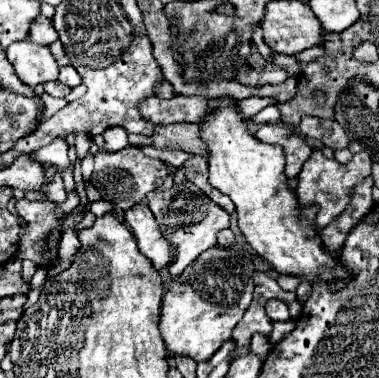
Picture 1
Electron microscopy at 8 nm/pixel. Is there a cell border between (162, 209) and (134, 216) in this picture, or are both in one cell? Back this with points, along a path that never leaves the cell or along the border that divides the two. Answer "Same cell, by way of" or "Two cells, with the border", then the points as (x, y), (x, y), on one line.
Two cells, with the border (144, 202), (156, 217), (164, 238), (170, 242), (172, 250), (174, 250), (173, 260), (168, 268)

